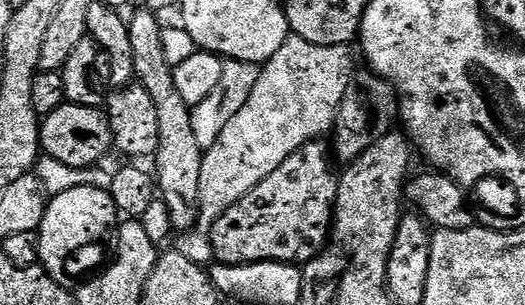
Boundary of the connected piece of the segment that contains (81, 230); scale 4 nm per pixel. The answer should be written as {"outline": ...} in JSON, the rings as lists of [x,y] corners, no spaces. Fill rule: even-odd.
{"outline":[[[82,184],[79,188],[68,186],[63,192],[49,197],[42,225],[38,227],[38,258],[47,276],[61,281],[66,272],[66,259],[77,254],[81,248],[102,240],[115,231],[120,213],[105,187],[89,188]]]}

